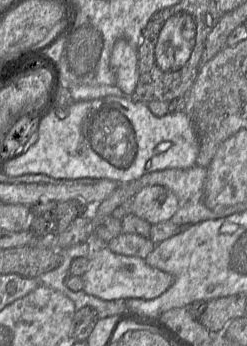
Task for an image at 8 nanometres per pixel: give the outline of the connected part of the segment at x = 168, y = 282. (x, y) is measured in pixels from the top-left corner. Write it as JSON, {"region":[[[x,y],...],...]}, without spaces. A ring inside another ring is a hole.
{"region":[[[95,233],[87,240],[87,244],[90,247],[89,269],[82,278],[83,291],[89,295],[107,301],[131,298],[152,300],[162,295],[174,283],[171,274],[150,266],[144,258],[114,253]]]}

